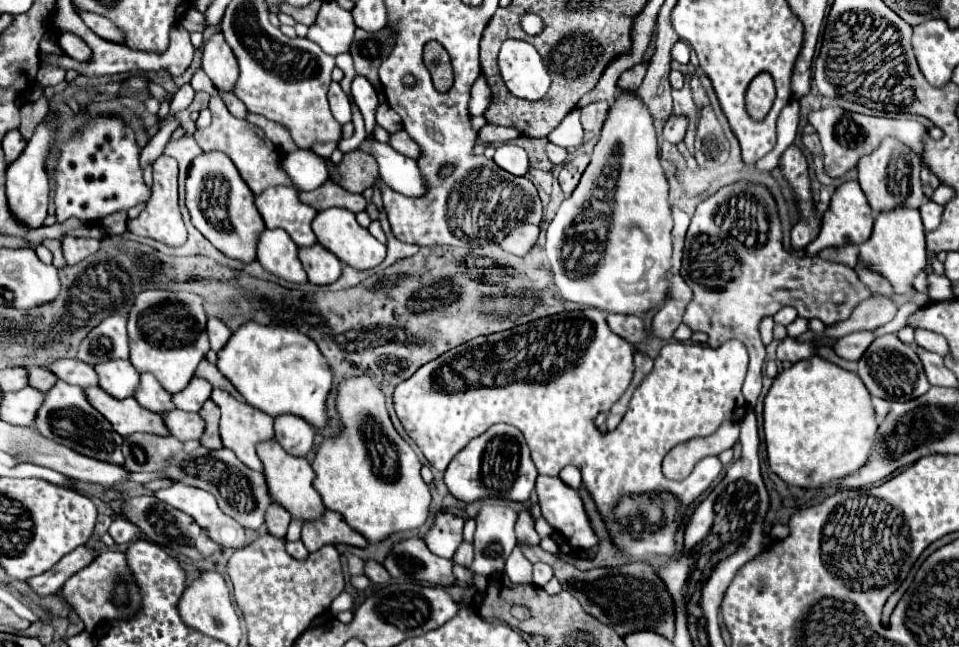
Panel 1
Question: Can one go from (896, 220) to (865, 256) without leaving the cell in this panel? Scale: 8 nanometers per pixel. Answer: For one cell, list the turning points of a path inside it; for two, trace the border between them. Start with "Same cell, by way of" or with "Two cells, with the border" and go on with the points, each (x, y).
Same cell, by way of (874, 256)

